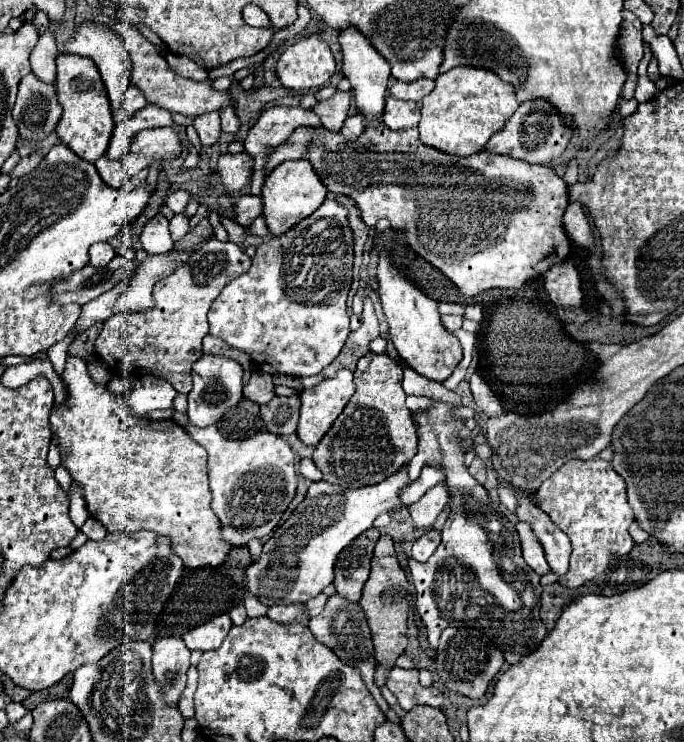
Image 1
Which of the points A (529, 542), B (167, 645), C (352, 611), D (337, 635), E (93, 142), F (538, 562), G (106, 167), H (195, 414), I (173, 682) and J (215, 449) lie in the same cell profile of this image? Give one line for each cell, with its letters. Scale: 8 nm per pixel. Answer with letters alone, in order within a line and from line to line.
A F
B I
C D
E
G
H
J

